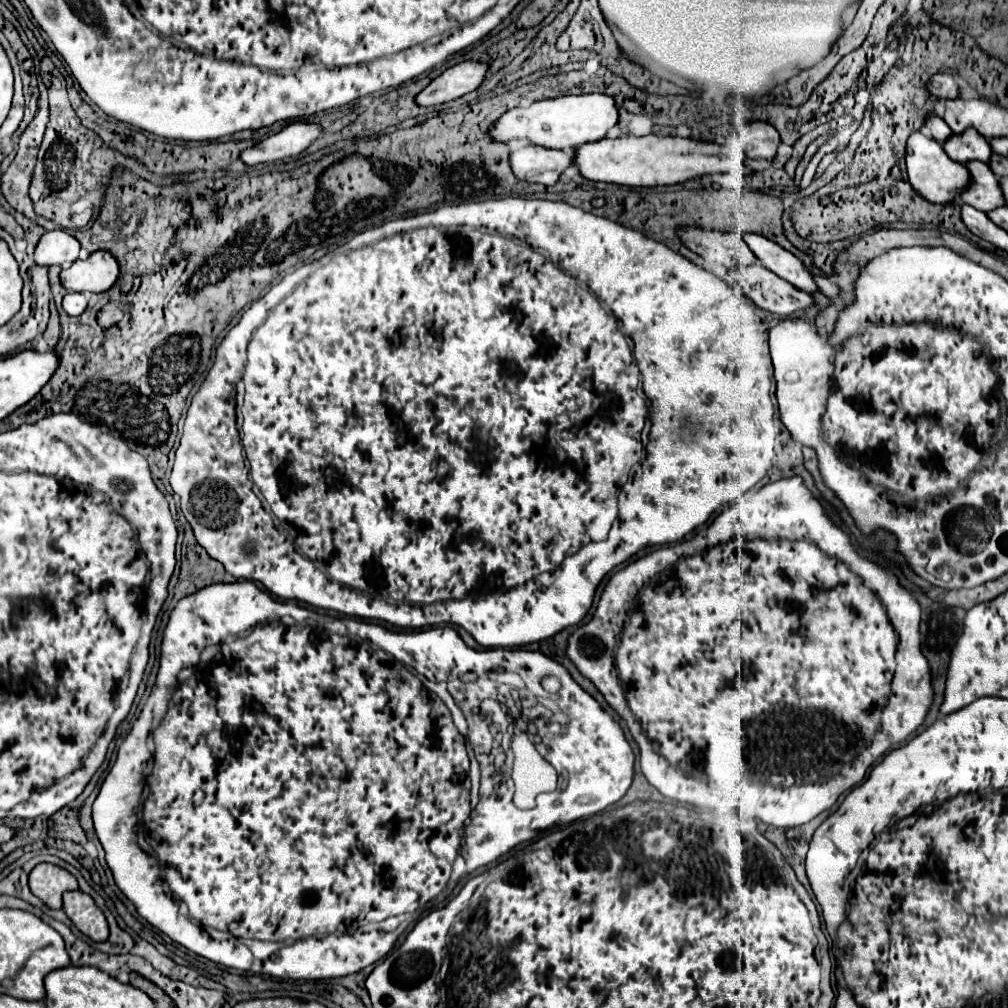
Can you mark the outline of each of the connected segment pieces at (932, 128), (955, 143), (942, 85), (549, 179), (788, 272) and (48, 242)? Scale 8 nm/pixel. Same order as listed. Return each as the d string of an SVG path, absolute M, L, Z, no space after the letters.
M928 113L924 129L926 129L938 143L942 143L948 135L952 135L952 131L950 131L950 127L944 123L944 119L940 119L938 115L932 115L932 113Z
M966 129L960 135L948 137L942 147L948 153L948 157L958 163L966 163L972 159L980 159L988 163L988 157L992 155L988 141L976 129Z
M936 75L934 79L930 79L928 81L928 91L934 97L942 97L942 99L958 97L958 85L948 75Z
M528 141L510 143L512 173L528 183L554 185L560 173L572 165L572 151L552 151L528 145Z
M742 233L742 239L746 241L750 251L756 255L756 259L766 269L770 269L772 273L776 273L778 277L782 277L784 281L792 283L794 287L798 287L798 289L802 289L806 293L816 291L812 273L790 251L782 249L774 241L766 239L762 235L756 235L756 233Z
M64 229L46 231L36 245L34 261L36 265L42 267L58 265L62 269L68 269L78 259L78 251L80 251L80 243L68 231Z

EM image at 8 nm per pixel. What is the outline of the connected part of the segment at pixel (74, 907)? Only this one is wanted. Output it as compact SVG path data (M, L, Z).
M76 889L64 893L64 913L76 925L80 933L90 937L92 941L106 941L108 939L108 923L104 913L96 907L94 899Z

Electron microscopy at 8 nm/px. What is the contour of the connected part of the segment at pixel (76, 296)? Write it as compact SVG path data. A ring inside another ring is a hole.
M68 291L64 295L64 301L62 301L62 309L68 313L68 315L80 315L84 313L88 305L88 295L86 293L74 293L74 291Z

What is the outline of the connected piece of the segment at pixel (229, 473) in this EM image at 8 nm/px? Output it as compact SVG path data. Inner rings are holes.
M523 197L468 201L369 227L320 259L285 276L266 297L252 303L240 323L218 345L214 365L192 398L170 485L180 495L180 509L194 529L196 541L236 579L254 579L280 599L304 601L316 609L336 611L347 617L380 619L396 627L412 629L454 623L464 627L482 647L520 647L554 637L562 629L580 623L594 601L600 581L612 569L650 545L684 539L696 527L704 525L714 511L742 497L768 473L776 439L770 387L772 361L768 353L768 327L758 317L756 307L736 295L726 281L674 253L664 243L644 237L640 231L568 203ZM616 319L624 335L632 339L633 357L626 337L618 331ZM242 371L246 385L242 405L244 453L236 427L234 399ZM647 429L648 435L642 436ZM246 461L250 463L252 479L248 479ZM250 481L258 487L290 537L282 535L274 527L268 511L258 505ZM234 497L238 511L232 511Z

